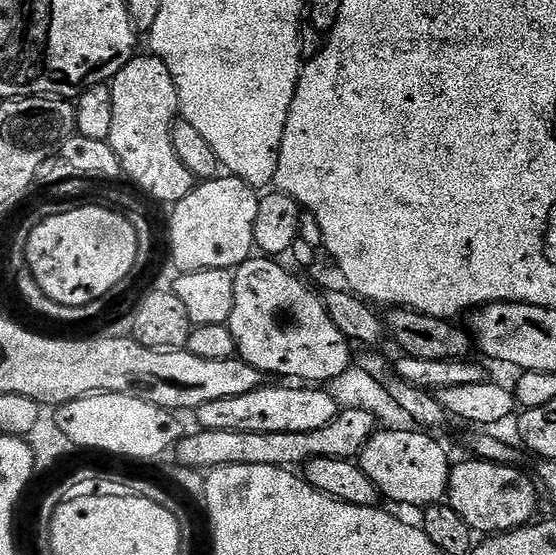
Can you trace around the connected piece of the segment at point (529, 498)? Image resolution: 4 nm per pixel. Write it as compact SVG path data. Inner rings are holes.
M469 457L466 463L454 462L449 468L448 506L453 507L455 513L459 513L459 517L463 517L463 521L467 521L467 525L474 533L504 533L526 526L536 516L533 514L537 511L539 487L533 479L534 484L523 472L516 471L515 468L516 466L504 463L488 463L486 459L476 457Z

